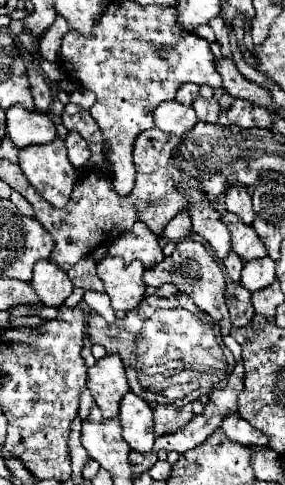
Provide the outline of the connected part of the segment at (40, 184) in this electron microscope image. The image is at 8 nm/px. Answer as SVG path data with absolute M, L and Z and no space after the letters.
M54 139L52 143L46 143L46 145L24 147L24 149L20 149L18 159L20 159L18 165L20 165L22 173L26 175L26 179L48 203L52 203L54 207L64 207L68 203L70 191L74 189L76 181L78 181L78 169L68 161L62 139Z

